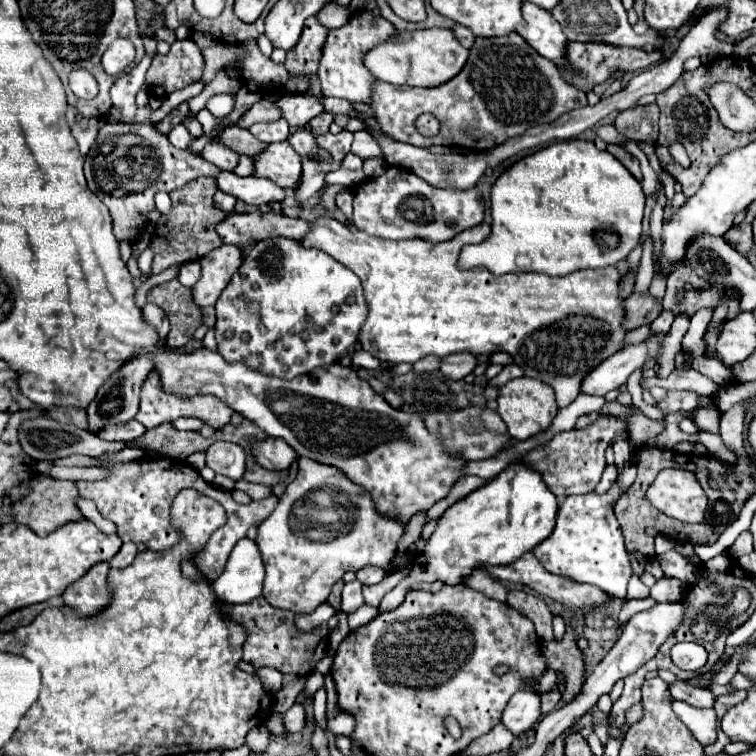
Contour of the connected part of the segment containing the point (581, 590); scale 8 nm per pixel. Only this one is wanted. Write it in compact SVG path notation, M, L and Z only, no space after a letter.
M527 552L523 554L521 558L517 558L515 564L509 564L509 566L485 566L485 570L501 580L501 582L513 582L513 584L525 584L529 588L533 588L537 594L543 594L543 596L549 596L569 608L581 608L581 610L587 610L591 606L601 606L603 600L605 600L605 592L601 592L597 586L591 586L591 584L581 584L581 582L573 582L571 578L561 578L559 574L549 574L549 570L545 570L541 566L541 562L537 562L537 558L533 556L533 552Z

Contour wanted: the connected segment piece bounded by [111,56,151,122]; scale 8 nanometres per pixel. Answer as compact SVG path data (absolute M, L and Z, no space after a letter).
M145 56L133 70L129 70L123 76L119 76L117 82L111 88L113 108L117 108L121 112L123 122L131 122L135 112L137 112L135 94L141 90L143 82L145 82L145 72L147 72L149 64L151 64L151 58Z

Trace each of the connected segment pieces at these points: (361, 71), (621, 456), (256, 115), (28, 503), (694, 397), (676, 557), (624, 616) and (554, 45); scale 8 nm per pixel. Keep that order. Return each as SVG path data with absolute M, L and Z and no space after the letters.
M357 10L349 16L349 22L341 28L333 28L327 32L325 44L323 44L323 54L319 62L319 80L323 88L323 96L335 96L335 98L345 98L349 102L369 102L371 98L371 82L375 80L371 72L363 66L363 54L371 50L373 46L381 44L389 36L393 36L397 30L395 26L385 20L383 16L375 16L369 10Z
M619 440L619 442L615 442L613 444L613 450L615 450L615 456L617 456L617 468L619 468L619 472L623 470L623 466L625 466L625 462L631 458L631 450L629 450L629 442L625 442L625 440Z
M261 98L259 102L255 102L255 104L249 108L247 114L243 114L243 116L239 118L237 126L249 128L249 126L255 124L255 122L269 122L269 120L277 120L277 118L281 118L277 106L275 106L271 100Z
M39 474L37 478L33 478L31 494L27 494L21 502L13 506L13 514L19 524L29 526L31 530L35 530L37 536L47 536L67 522L77 522L83 518L81 510L77 508L77 496L77 484L73 480L55 480L49 474Z
M673 390L667 394L667 398L663 402L659 402L659 410L663 414L669 414L669 412L677 412L677 410L693 410L699 406L699 400L703 396L699 392L693 392L693 390Z
M669 550L669 552L665 552L663 556L657 556L657 560L659 560L659 564L661 564L665 576L669 576L669 578L677 578L677 580L681 580L683 584L693 584L693 582L697 582L697 578L699 578L699 572L695 570L695 566L691 566L691 564L689 564L681 554L677 554L675 550Z
M652 597L644 599L627 599L620 611L617 623L615 623L615 620L611 618L605 618L605 628L619 628L625 624L634 614L643 610L648 610L655 604L656 601Z
M525 2L521 6L525 24L517 28L517 34L525 38L541 56L553 60L557 66L565 66L563 54L567 38L559 26L559 22L551 16L549 10L541 10L541 6L533 6L533 2Z

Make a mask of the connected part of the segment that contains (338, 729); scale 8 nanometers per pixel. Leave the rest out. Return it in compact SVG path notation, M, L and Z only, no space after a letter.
M339 712L333 720L327 722L327 728L333 732L333 734L345 734L345 736L351 736L353 730L355 730L355 718L347 712Z

